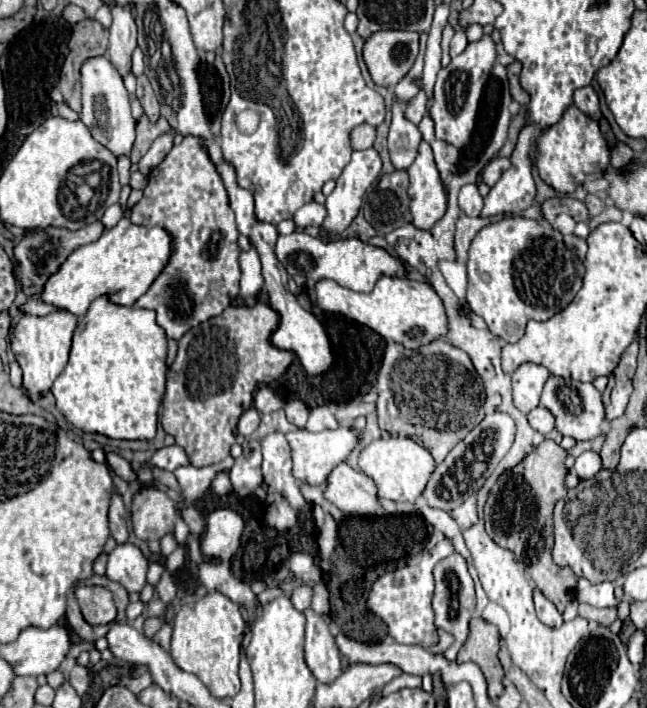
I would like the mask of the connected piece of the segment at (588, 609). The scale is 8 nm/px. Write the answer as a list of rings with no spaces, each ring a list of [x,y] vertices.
[[[580,604],[578,616],[588,618],[588,620],[596,620],[602,626],[610,626],[616,620],[616,608],[594,608],[594,606],[588,606],[588,604]]]

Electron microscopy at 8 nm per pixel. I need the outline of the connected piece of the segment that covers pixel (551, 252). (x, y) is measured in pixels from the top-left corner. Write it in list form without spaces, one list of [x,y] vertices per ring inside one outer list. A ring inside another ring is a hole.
[[[512,216],[512,218],[502,218],[500,222],[494,222],[486,228],[482,228],[476,238],[472,240],[470,244],[470,250],[468,250],[468,304],[470,304],[470,310],[478,316],[482,316],[490,328],[490,332],[498,338],[502,338],[504,342],[518,342],[522,336],[524,336],[524,328],[528,324],[528,320],[548,320],[552,318],[554,314],[558,314],[560,310],[564,310],[572,298],[576,296],[576,292],[580,290],[582,286],[582,278],[584,278],[584,256],[586,256],[586,250],[588,250],[588,244],[586,240],[578,238],[578,236],[568,236],[564,238],[564,234],[560,234],[558,230],[554,230],[550,224],[546,222],[538,222],[538,220],[528,220],[528,218],[518,218],[518,216]]]

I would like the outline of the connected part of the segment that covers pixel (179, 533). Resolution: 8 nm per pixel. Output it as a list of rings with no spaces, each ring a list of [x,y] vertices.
[[[178,510],[178,518],[176,518],[176,528],[174,528],[174,536],[176,536],[178,544],[184,544],[184,542],[186,542],[186,538],[188,538],[188,534],[190,534],[190,530],[188,530],[186,522],[182,520],[182,514],[180,514],[180,510]]]

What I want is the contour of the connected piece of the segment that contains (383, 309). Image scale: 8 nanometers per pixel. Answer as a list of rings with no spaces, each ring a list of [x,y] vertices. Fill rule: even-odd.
[[[382,276],[382,278],[378,278],[374,290],[370,294],[360,294],[360,292],[340,286],[334,280],[324,278],[322,282],[314,284],[314,294],[316,294],[316,304],[324,312],[344,314],[346,318],[372,328],[382,338],[396,340],[412,350],[446,334],[448,320],[444,314],[442,300],[428,282],[414,282],[408,278]]]

